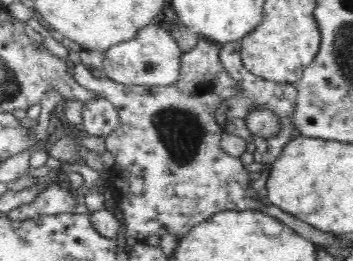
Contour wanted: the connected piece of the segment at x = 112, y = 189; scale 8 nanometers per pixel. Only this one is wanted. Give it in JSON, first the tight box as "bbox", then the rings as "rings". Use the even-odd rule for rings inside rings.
{"bbox":[73,37,267,242],"rings":[[[202,37],[197,42],[197,45],[190,52],[183,54],[182,64],[180,64],[180,75],[178,82],[170,86],[138,86],[138,85],[124,85],[122,83],[114,82],[106,76],[102,76],[95,71],[90,71],[85,68],[82,63],[77,63],[74,65],[73,77],[76,82],[85,89],[89,91],[94,91],[98,93],[98,96],[106,98],[114,105],[114,109],[118,109],[118,128],[108,134],[105,137],[105,146],[108,151],[110,151],[114,156],[116,162],[114,162],[108,169],[108,178],[105,189],[108,191],[109,195],[116,200],[117,207],[122,211],[126,234],[133,236],[139,242],[144,241],[148,236],[157,234],[159,236],[164,236],[164,234],[174,233],[178,242],[183,237],[186,236],[194,228],[198,226],[201,222],[204,222],[207,218],[210,218],[213,214],[225,211],[225,210],[261,210],[261,206],[267,202],[262,192],[251,192],[248,190],[248,186],[254,181],[250,180],[250,173],[246,170],[246,167],[240,162],[239,158],[231,157],[226,151],[221,148],[220,139],[223,135],[223,130],[215,119],[215,112],[218,107],[226,100],[233,99],[239,95],[239,84],[228,74],[226,67],[220,61],[220,52],[222,49],[222,44],[210,41],[208,37]]]}

